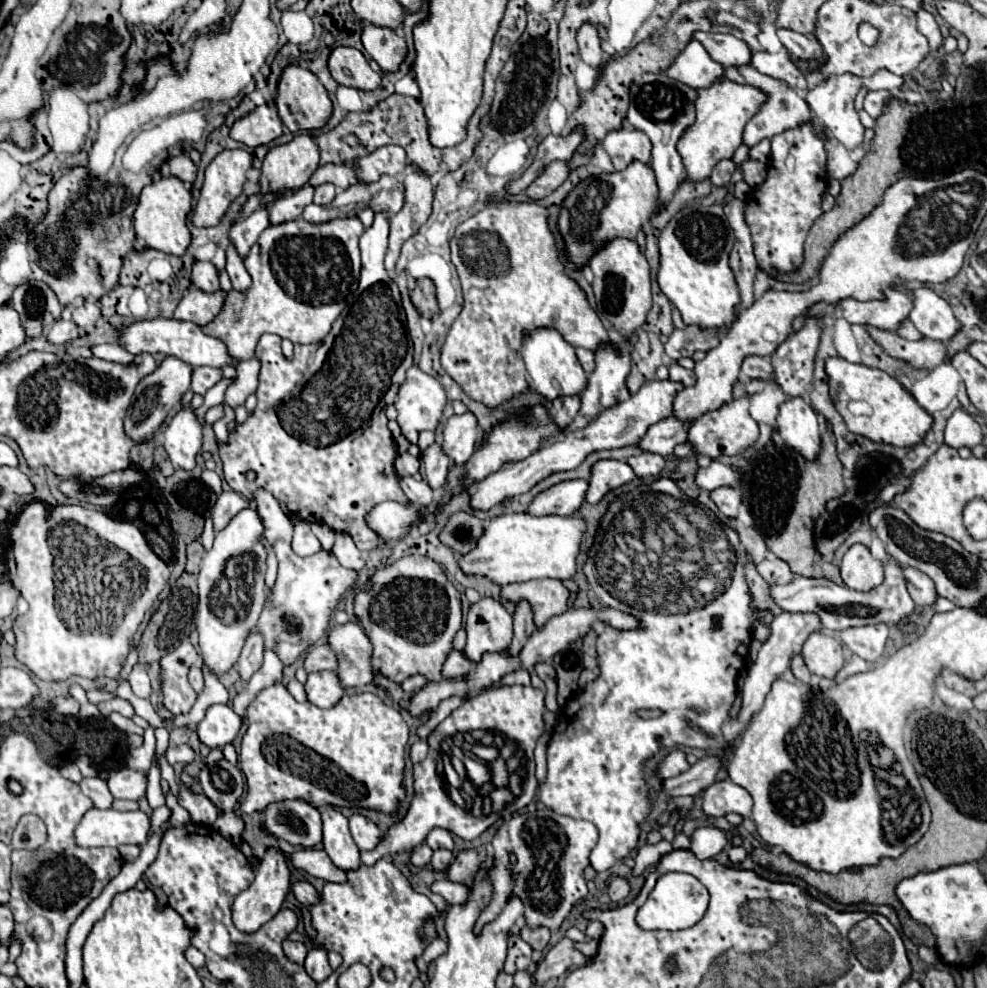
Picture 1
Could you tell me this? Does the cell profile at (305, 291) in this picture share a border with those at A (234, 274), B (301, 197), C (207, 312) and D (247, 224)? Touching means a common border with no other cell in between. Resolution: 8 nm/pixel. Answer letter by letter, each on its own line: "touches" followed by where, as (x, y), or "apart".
A: touches (250, 278)
B: touches (285, 222)
C: touches (218, 313)
D: touches (256, 241)

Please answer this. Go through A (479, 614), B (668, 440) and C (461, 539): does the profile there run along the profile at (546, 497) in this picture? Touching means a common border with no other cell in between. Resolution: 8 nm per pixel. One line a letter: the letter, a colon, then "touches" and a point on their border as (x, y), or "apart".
A: apart
B: apart
C: apart

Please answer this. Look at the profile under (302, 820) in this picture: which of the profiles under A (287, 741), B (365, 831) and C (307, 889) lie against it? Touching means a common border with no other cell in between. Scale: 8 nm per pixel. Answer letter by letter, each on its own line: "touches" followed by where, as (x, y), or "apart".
A: touches (293, 799)
B: apart
C: apart

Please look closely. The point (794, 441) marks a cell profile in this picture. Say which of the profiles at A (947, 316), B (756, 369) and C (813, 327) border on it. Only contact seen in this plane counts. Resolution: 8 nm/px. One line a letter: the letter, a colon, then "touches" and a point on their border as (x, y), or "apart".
A: apart
B: apart
C: touches (794, 396)

